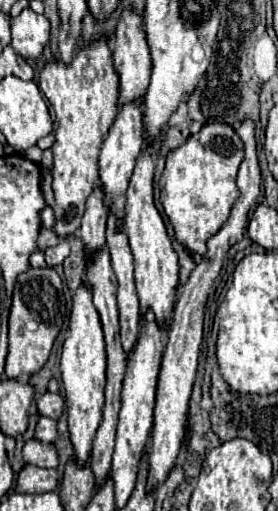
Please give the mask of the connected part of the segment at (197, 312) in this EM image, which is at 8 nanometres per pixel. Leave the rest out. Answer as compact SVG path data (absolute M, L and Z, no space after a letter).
M252 119L242 121L242 125L238 127L238 135L242 137L244 149L246 149L244 161L240 163L240 171L238 171L240 197L236 199L236 203L234 203L234 207L230 211L230 217L222 225L222 229L208 239L208 253L202 257L202 261L192 271L188 283L182 285L182 289L178 293L178 299L176 299L172 325L170 325L170 333L168 333L168 343L166 343L166 349L164 349L162 369L160 369L160 377L158 377L158 387L156 387L154 427L152 427L152 443L150 443L150 453L148 453L148 461L150 461L148 487L150 489L156 489L162 483L162 479L166 479L166 475L174 467L176 457L180 453L182 437L186 435L188 401L190 401L190 393L192 393L192 385L194 385L194 377L196 377L198 351L200 351L200 345L202 345L202 323L204 323L206 299L208 299L208 293L210 293L210 287L212 287L214 279L220 275L222 257L228 253L232 243L238 243L242 239L244 229L248 225L250 207L256 203L256 199L260 195L260 167L258 167L258 157L256 157L254 129L256 129L256 123Z

